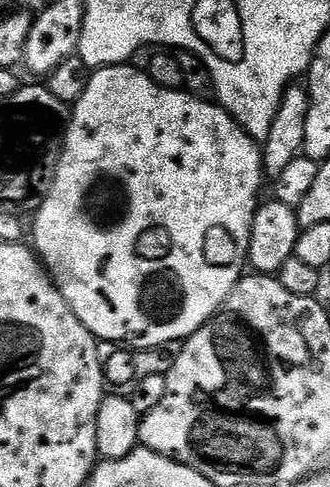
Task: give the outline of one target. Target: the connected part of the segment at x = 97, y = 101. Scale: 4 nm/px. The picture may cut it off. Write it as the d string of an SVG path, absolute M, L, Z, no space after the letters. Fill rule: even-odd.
M130 65L98 67L89 76L83 97L72 104L71 114L65 128L65 145L61 149L61 159L49 194L35 212L33 227L31 223L32 246L44 268L49 272L61 296L71 305L75 317L97 338L114 345L124 345L141 353L149 353L153 347L174 345L194 335L208 319L220 311L235 285L243 278L249 254L249 238L253 228L253 212L259 206L257 194L261 191L263 168L261 165L262 148L258 140L252 139L236 121L227 114L225 108L208 98L198 97L182 89L172 91L155 85L144 71L137 71Z

